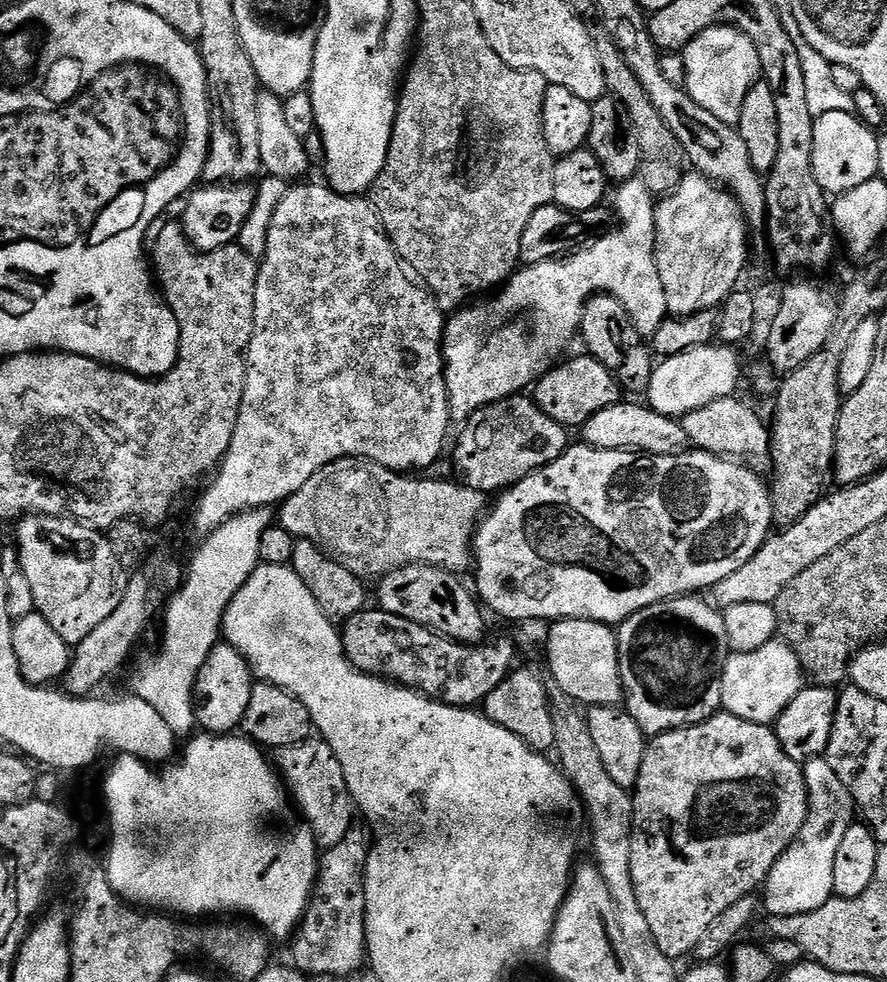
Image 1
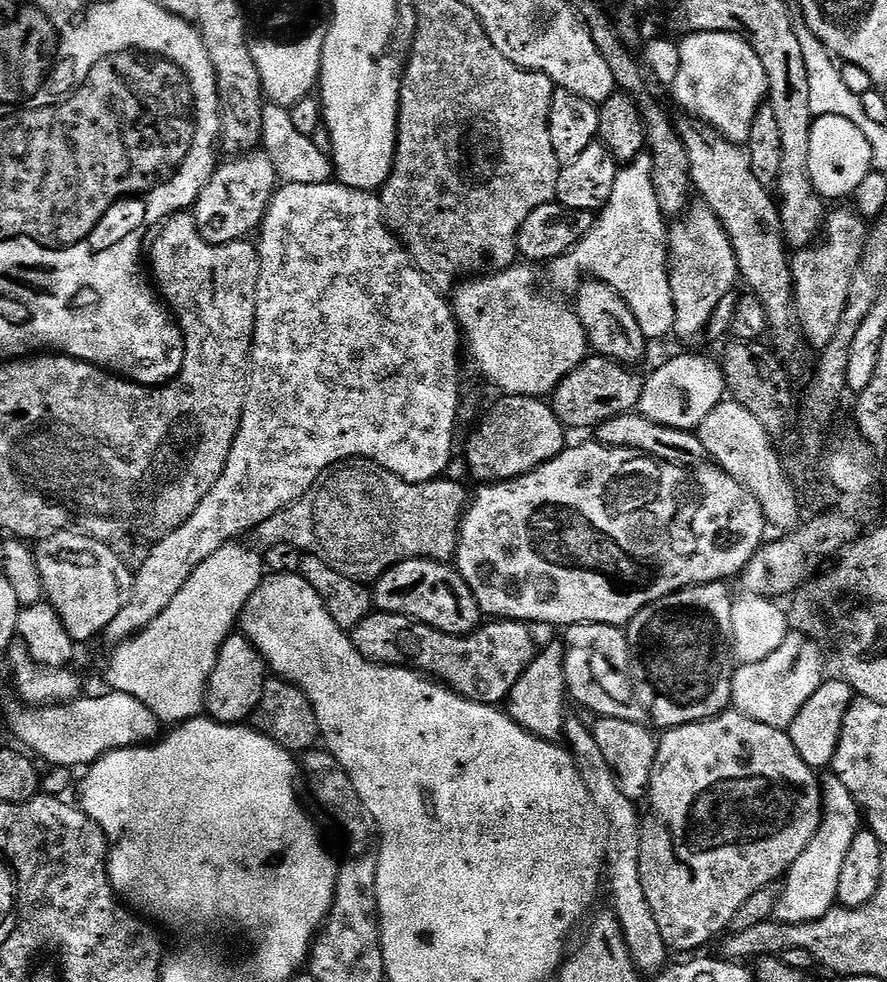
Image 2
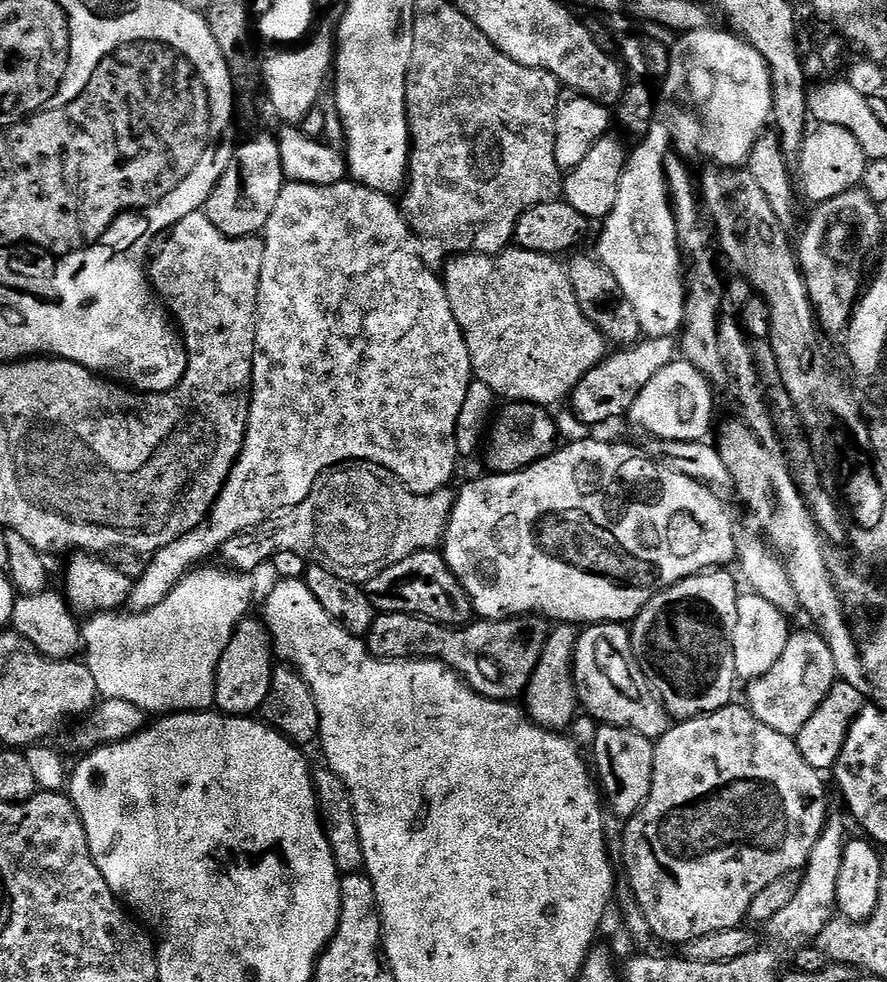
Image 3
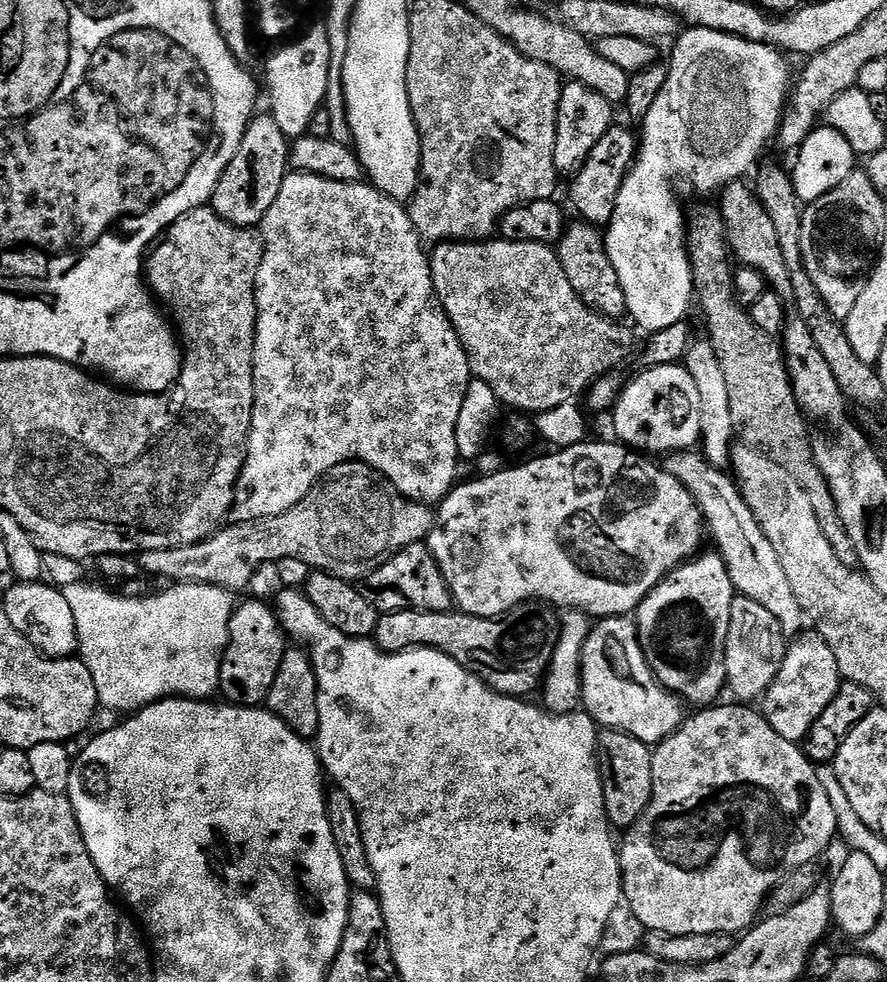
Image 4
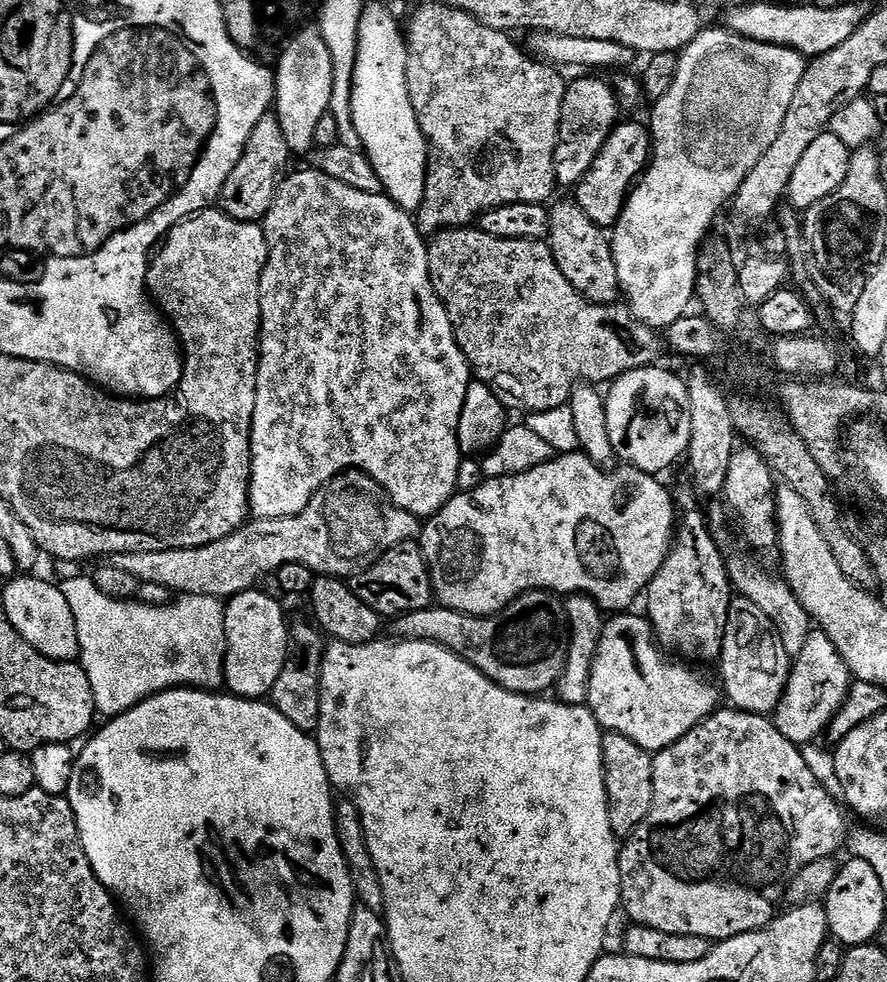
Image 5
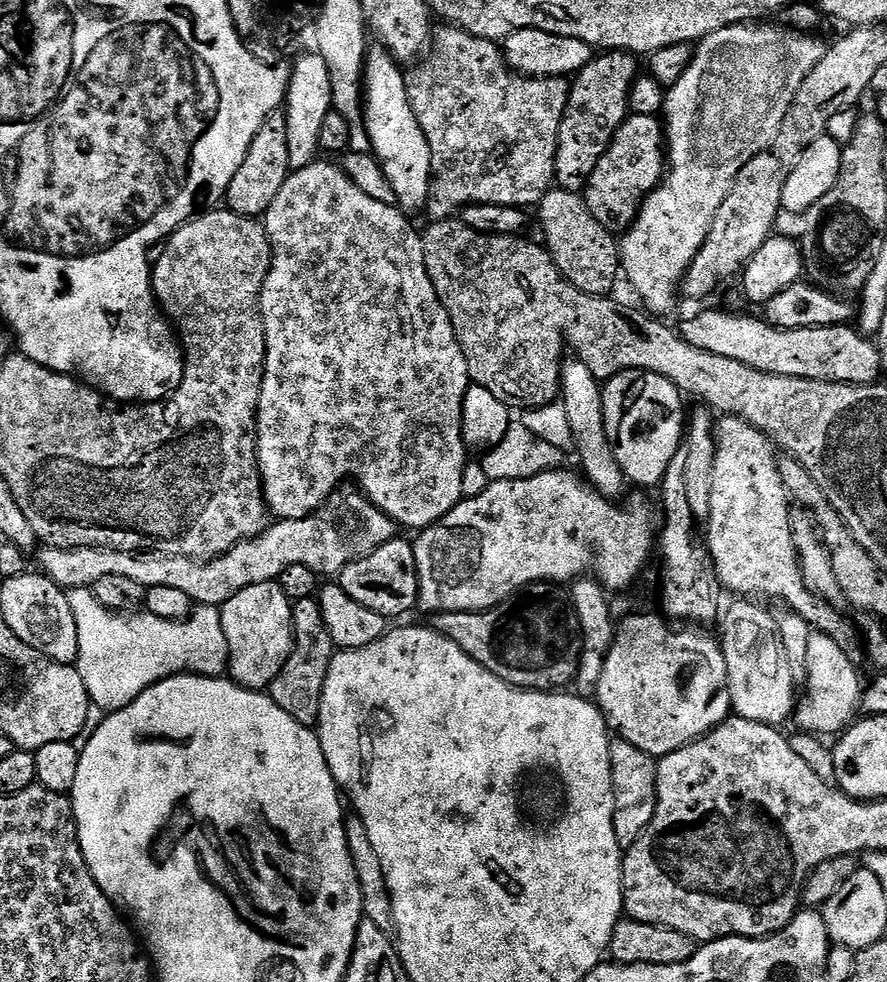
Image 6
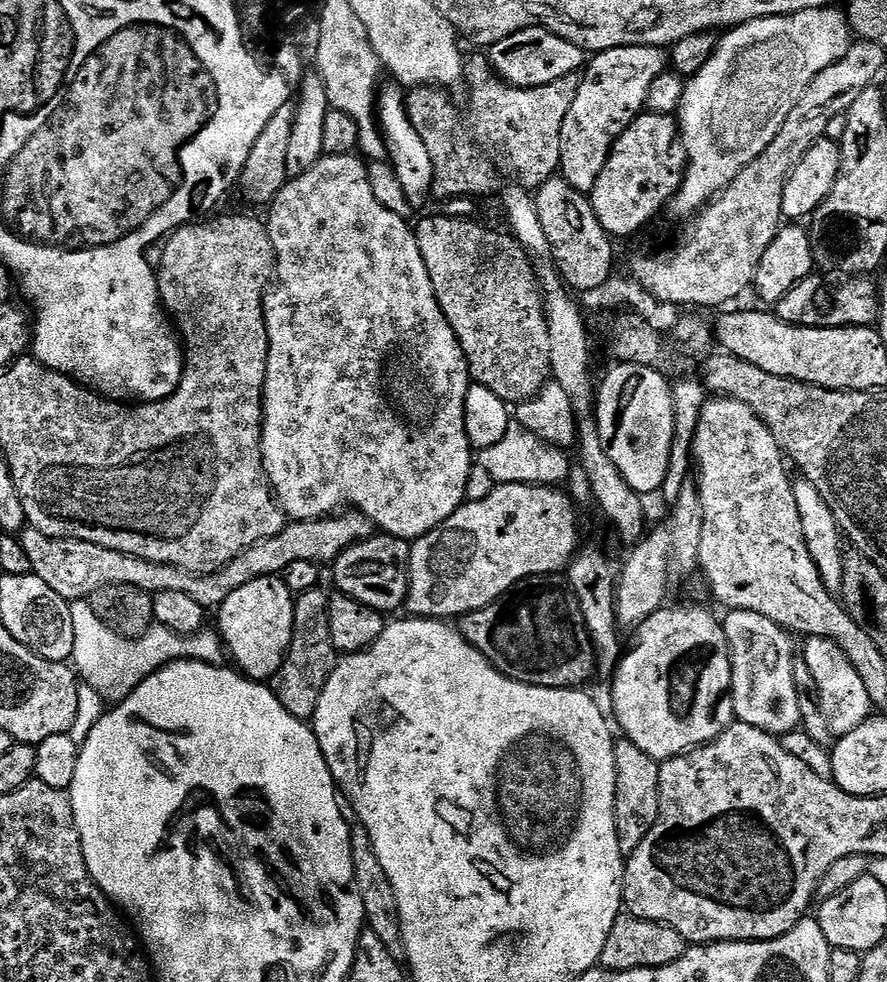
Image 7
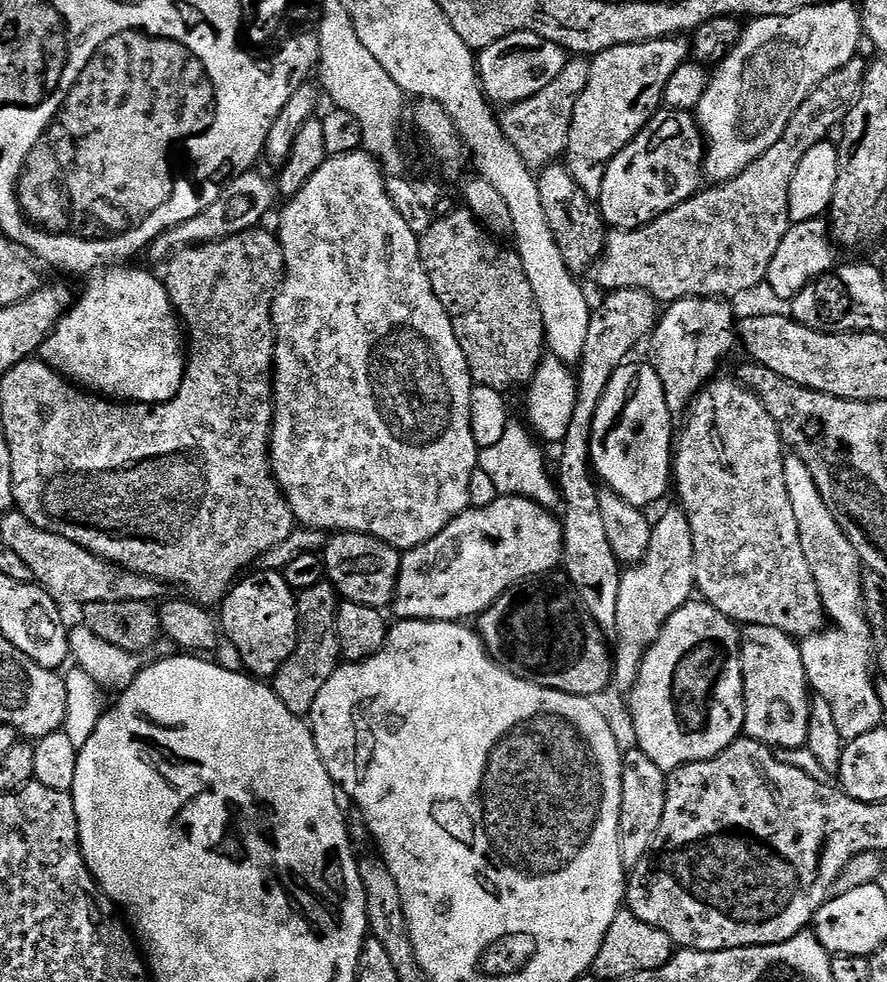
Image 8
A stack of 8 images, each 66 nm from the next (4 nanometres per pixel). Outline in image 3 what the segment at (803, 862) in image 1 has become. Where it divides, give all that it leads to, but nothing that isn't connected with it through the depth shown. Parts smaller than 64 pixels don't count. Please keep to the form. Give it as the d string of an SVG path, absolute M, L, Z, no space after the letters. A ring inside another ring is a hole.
M836 818L829 819L824 826L824 833L818 838L814 850L810 854L808 864L802 870L800 885L790 898L790 904L778 910L774 918L766 926L766 932L777 936L784 944L804 946L815 941L820 931L833 919L836 908L836 891L838 890L838 870L842 870L842 854L846 835L844 836L844 824Z

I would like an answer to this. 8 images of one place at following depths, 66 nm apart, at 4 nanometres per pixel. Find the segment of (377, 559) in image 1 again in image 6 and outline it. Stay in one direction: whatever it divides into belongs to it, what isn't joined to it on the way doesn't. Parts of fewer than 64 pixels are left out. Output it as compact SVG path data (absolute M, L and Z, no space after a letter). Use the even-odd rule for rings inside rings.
M352 486L348 496L333 494L328 497L328 501L322 505L317 512L312 512L306 518L297 520L276 520L269 523L262 534L258 534L249 540L242 540L229 550L226 554L215 556L212 560L191 560L181 556L171 556L168 552L123 552L117 548L53 548L44 546L39 549L40 568L39 571L48 579L52 580L59 588L86 588L91 589L94 582L99 582L101 578L106 578L109 574L121 576L121 578L131 578L138 582L146 590L152 588L169 588L172 592L181 592L184 596L189 596L193 605L211 604L213 606L223 606L238 590L246 586L258 586L259 584L271 584L279 581L282 570L287 570L290 566L310 566L317 577L332 578L347 566L350 562L366 558L378 550L378 546L386 546L386 542L397 539L398 525L395 520L391 520L386 513L378 510L374 502L370 502L368 497L360 491L359 487Z

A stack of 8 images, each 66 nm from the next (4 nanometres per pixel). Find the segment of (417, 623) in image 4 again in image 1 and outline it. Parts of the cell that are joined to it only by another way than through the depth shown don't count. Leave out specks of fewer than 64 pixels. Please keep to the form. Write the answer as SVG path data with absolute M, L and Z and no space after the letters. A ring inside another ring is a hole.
M379 606L365 607L363 612L354 614L354 618L343 621L340 641L344 643L346 658L350 658L359 672L403 684L405 688L423 692L441 704L452 704L456 708L483 705L484 699L498 690L513 671L518 655L511 639L483 646L460 644L398 614L384 612Z

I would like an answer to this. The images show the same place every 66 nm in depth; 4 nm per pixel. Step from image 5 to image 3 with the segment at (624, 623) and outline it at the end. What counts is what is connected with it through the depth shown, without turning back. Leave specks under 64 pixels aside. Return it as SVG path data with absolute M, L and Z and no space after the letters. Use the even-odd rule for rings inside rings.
M590 624L577 635L576 653L572 659L572 677L576 679L576 698L581 709L584 708L600 724L613 724L619 728L629 728L642 734L650 741L657 741L670 727L670 717L659 700L651 695L640 693L641 685L632 681L634 664L632 661L632 637L624 624Z

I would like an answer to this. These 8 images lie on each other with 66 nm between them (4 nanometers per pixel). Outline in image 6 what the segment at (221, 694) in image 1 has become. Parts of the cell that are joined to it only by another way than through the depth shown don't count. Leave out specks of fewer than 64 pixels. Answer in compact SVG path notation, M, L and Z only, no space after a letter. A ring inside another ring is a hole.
M273 582L246 586L220 608L222 631L226 634L228 647L227 675L240 687L253 690L271 689L274 678L278 678L278 670L286 666L286 658L290 658L292 653L292 605L293 601L286 598L279 583Z

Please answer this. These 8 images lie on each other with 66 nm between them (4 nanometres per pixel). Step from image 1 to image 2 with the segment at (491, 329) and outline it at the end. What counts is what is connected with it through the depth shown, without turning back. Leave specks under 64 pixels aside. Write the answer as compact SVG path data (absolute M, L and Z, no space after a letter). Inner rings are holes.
M646 154L617 171L614 194L598 219L596 228L589 232L587 229L571 248L547 265L555 291L575 293L582 283L580 272L585 272L585 277L614 286L614 290L626 298L646 339L656 342L663 336L671 337L676 311L668 277L669 225L654 194L652 167Z

